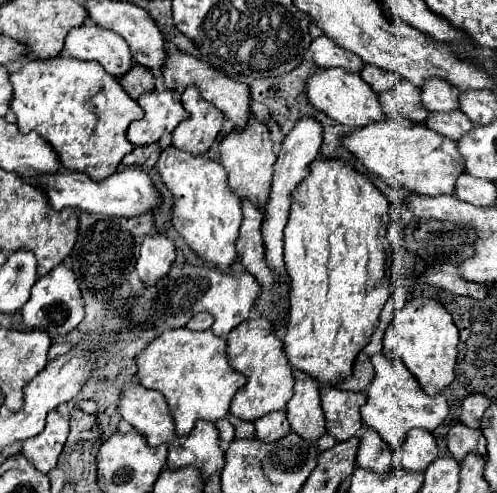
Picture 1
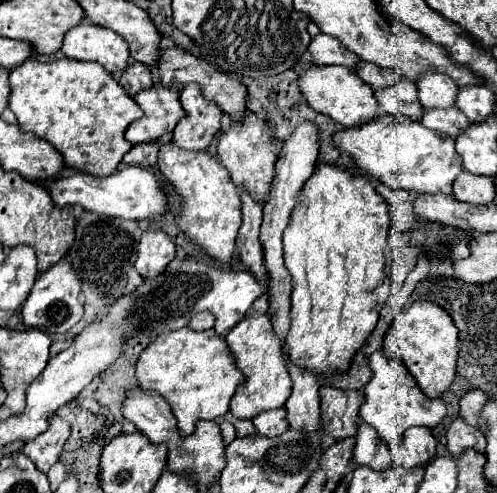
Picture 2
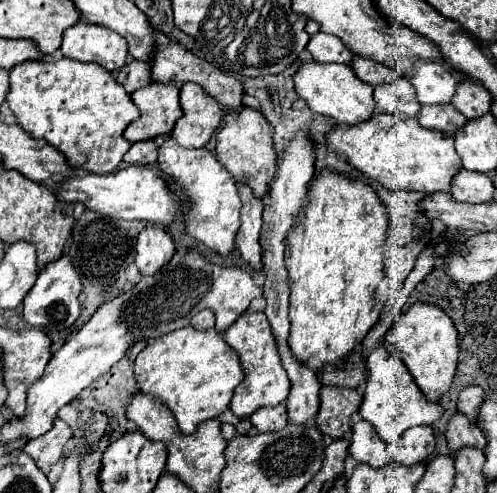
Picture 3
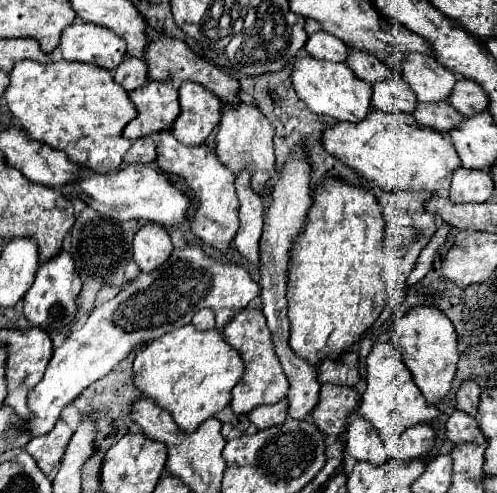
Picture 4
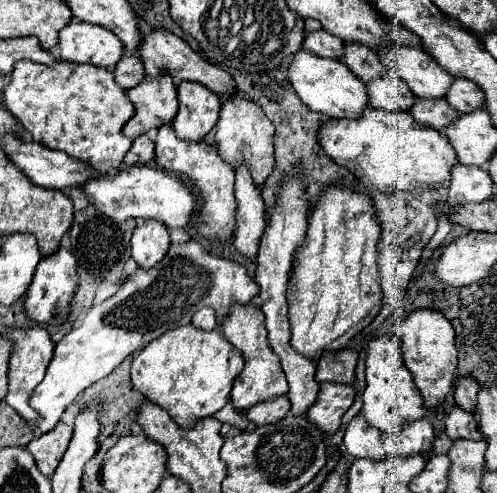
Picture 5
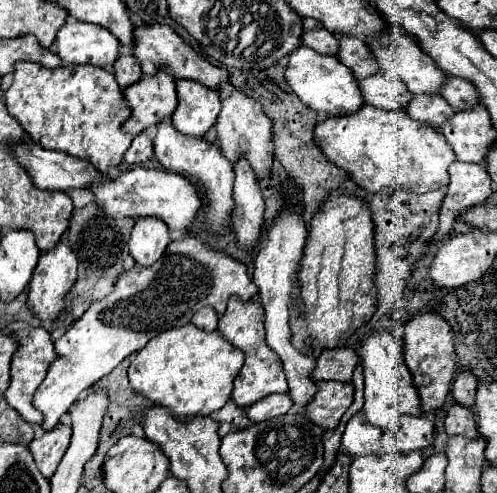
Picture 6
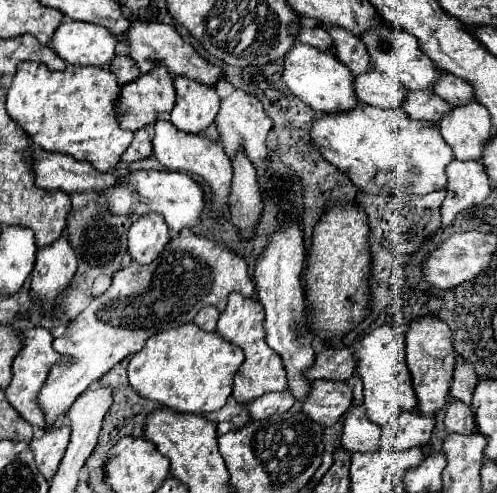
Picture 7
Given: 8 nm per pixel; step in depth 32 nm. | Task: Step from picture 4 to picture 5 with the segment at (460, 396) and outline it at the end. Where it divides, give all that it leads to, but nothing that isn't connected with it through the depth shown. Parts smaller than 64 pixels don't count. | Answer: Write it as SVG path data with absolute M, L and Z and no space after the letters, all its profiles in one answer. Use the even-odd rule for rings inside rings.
M462 378L456 386L456 392L454 392L456 406L460 406L466 412L474 412L476 402L478 402L478 392L480 392L480 384L476 380Z

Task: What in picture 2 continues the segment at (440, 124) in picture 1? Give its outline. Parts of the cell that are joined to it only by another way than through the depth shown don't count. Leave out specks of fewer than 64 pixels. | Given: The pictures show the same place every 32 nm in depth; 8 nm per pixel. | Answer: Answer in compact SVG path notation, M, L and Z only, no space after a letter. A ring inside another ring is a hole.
M434 108L434 110L426 110L420 124L424 124L430 130L436 130L444 136L456 138L458 134L468 130L472 122L458 108L448 108L448 110L436 110Z

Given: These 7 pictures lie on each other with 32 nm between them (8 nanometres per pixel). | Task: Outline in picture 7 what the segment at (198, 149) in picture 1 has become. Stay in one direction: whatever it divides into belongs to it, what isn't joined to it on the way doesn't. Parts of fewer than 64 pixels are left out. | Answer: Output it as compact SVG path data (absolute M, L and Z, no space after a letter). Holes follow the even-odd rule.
M184 76L174 78L174 84L176 108L172 108L170 112L170 122L186 134L204 132L214 122L220 108L220 98L216 90Z

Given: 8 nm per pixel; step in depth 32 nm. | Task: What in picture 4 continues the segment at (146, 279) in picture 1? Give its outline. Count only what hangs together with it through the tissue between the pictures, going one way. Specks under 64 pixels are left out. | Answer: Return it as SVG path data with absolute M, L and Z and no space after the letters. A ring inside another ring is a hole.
M142 222L142 228L134 236L134 262L146 274L162 266L172 254L172 240L164 226Z

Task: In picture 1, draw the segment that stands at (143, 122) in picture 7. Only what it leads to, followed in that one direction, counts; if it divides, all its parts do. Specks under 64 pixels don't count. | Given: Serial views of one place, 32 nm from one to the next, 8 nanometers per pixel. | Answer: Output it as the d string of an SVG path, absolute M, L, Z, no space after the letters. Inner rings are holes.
M148 92L148 96L140 96L138 104L144 110L144 118L132 122L128 128L128 140L134 146L158 142L162 134L174 132L174 128L188 118L188 112L184 112L172 92Z

